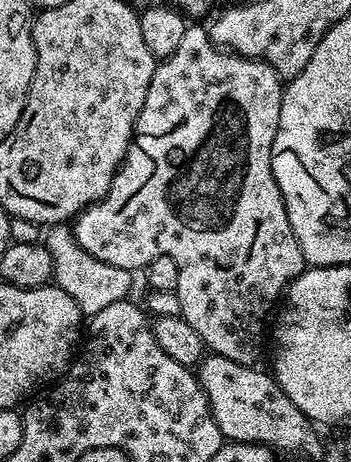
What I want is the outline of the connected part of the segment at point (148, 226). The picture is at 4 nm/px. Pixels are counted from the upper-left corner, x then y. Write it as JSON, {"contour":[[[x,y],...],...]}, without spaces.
{"contour":[[[187,26],[176,52],[169,58],[156,62],[155,72],[149,81],[149,93],[145,97],[145,105],[141,105],[141,113],[135,122],[135,134],[131,137],[131,144],[127,146],[123,164],[115,170],[107,195],[87,206],[73,223],[75,239],[81,249],[109,265],[121,266],[127,271],[134,272],[135,267],[142,268],[158,255],[173,257],[179,270],[177,277],[177,294],[181,301],[179,314],[185,321],[189,321],[189,325],[193,325],[193,329],[197,329],[208,352],[229,357],[229,361],[237,361],[246,367],[260,362],[258,359],[259,346],[263,343],[262,319],[270,313],[274,303],[276,306],[280,302],[288,283],[292,283],[305,269],[301,245],[297,245],[297,237],[293,237],[293,225],[289,225],[289,213],[285,213],[283,194],[281,189],[277,189],[277,181],[271,168],[273,137],[279,128],[284,90],[279,75],[267,63],[262,63],[259,59],[247,59],[244,55],[237,55],[230,49],[216,45],[211,40],[206,26]]]}

